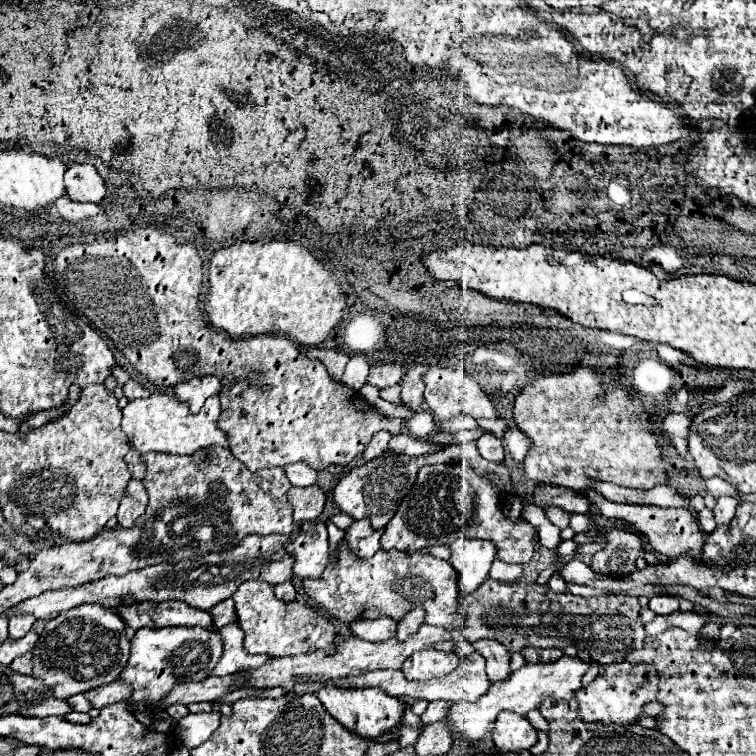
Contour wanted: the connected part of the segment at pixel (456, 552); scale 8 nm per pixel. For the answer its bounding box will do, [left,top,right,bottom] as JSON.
[450,538,496,596]

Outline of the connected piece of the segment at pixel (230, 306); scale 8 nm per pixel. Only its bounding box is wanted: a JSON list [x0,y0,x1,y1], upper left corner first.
[204,240,346,346]

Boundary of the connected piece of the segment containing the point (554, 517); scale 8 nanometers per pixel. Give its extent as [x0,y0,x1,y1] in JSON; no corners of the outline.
[546,506,568,528]

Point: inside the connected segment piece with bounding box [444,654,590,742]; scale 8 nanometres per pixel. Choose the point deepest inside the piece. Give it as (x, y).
(527, 688)

